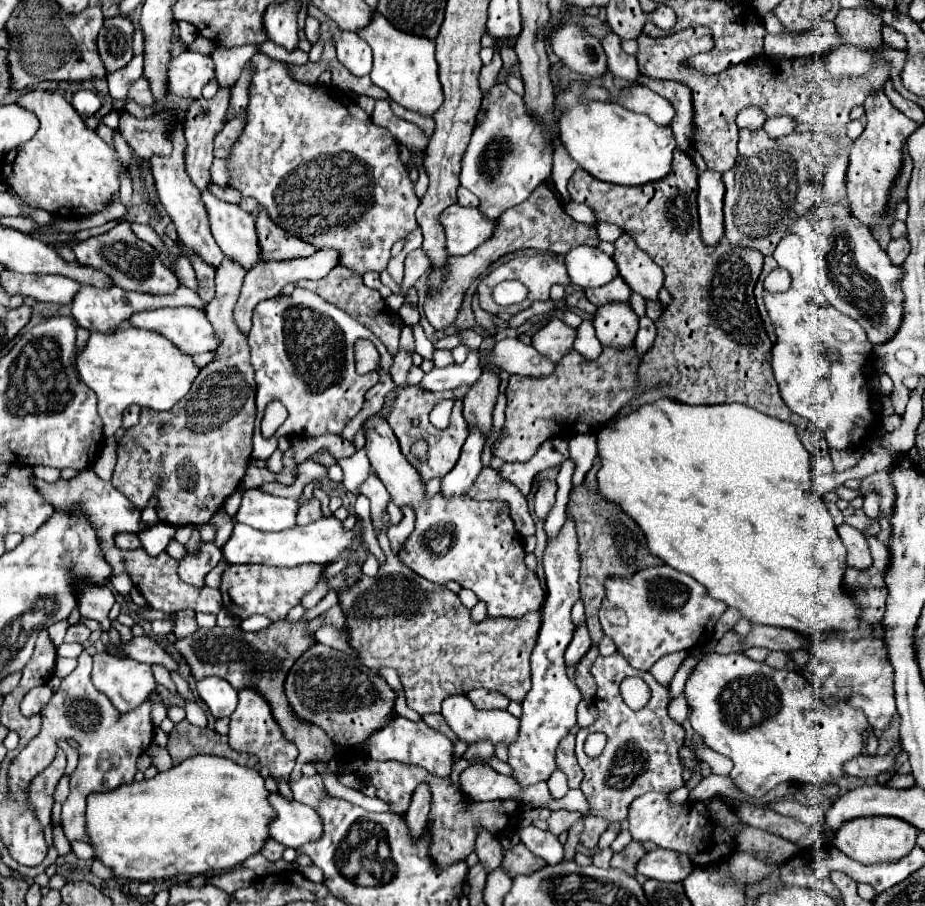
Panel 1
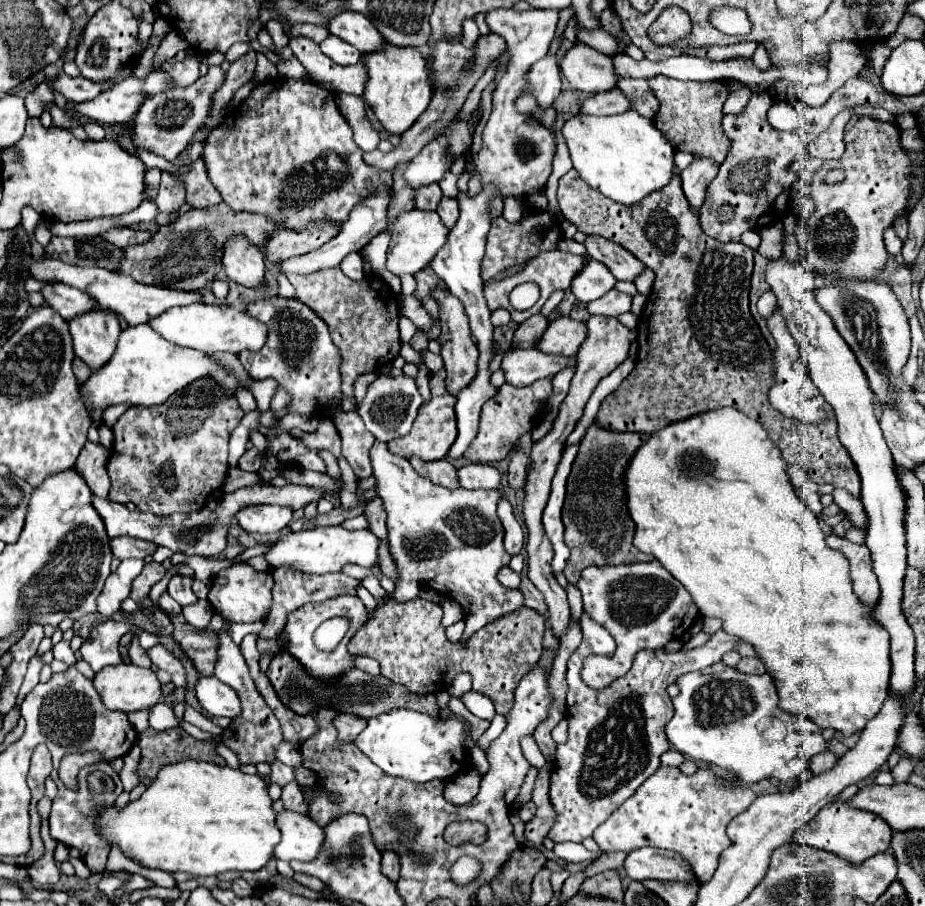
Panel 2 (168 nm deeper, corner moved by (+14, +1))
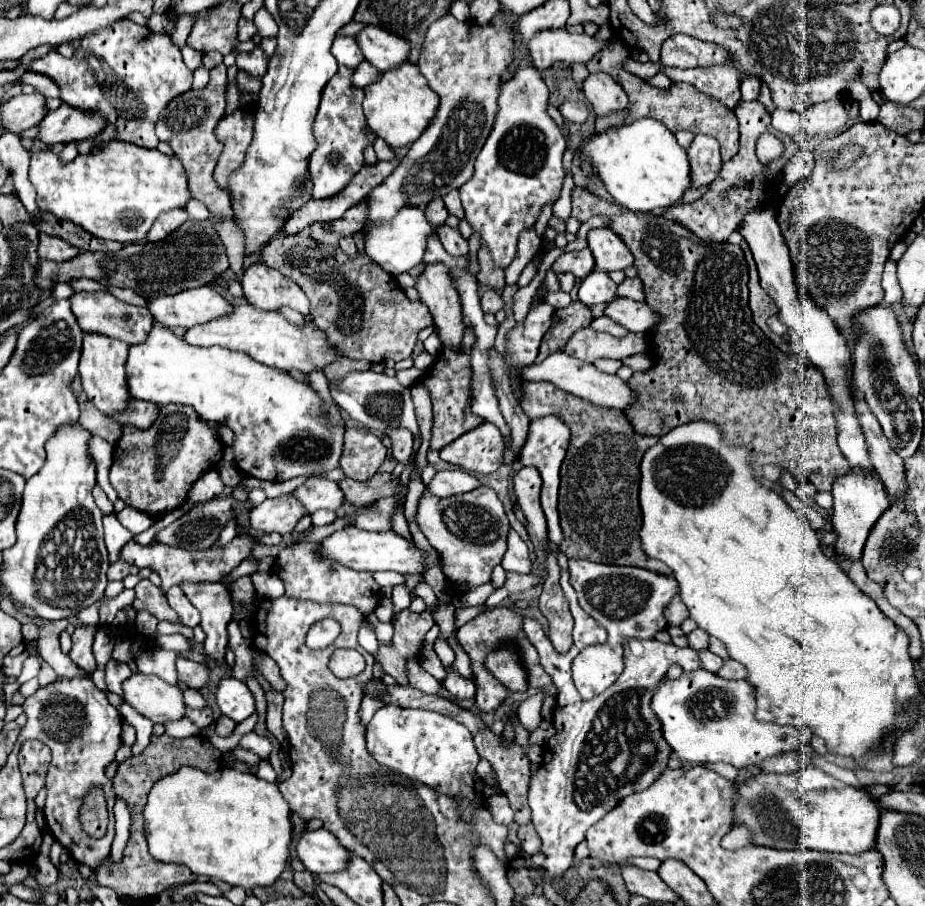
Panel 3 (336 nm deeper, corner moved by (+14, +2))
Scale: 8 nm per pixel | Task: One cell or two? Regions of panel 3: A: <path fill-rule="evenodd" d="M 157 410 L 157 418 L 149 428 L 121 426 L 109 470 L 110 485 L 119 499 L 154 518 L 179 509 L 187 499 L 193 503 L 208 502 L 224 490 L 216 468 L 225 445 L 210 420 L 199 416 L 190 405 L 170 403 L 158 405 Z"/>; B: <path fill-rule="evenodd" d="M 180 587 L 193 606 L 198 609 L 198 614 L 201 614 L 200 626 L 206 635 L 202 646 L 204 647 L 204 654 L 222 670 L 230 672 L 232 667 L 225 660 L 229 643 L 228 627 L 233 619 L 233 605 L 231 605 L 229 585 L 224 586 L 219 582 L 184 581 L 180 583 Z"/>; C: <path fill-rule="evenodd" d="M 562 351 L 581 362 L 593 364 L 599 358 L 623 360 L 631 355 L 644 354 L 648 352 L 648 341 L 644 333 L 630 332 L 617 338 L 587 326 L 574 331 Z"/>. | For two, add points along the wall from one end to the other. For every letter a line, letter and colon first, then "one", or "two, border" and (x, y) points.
A: two, border (215, 468), (211, 467), (192, 485), (187, 495), (188, 498)
B: one
C: one

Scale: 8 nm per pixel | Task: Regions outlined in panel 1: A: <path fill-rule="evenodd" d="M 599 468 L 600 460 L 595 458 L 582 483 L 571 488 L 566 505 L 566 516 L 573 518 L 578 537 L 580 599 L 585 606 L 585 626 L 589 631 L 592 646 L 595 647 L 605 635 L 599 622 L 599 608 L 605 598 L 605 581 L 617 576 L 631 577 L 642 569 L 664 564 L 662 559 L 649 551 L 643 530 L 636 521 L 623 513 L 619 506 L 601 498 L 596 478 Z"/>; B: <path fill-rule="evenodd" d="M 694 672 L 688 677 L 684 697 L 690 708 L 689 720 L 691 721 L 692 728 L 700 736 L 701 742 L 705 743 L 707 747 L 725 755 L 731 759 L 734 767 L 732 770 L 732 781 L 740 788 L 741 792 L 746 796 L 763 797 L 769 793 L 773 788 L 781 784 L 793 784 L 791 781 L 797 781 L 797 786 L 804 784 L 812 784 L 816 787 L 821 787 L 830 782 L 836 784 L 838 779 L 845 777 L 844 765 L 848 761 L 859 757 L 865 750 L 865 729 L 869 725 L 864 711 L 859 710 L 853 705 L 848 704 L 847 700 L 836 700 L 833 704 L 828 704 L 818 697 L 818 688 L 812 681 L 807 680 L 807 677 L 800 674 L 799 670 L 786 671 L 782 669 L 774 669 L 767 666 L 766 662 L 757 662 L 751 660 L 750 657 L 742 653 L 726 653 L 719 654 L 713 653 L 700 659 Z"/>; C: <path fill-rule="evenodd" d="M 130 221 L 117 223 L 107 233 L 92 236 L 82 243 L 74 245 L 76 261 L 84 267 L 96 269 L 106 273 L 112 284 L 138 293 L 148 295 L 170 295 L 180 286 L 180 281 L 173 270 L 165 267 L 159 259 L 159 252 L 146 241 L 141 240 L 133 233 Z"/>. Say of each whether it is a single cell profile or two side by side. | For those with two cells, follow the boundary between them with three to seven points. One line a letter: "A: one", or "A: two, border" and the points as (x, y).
A: one
B: one
C: one

